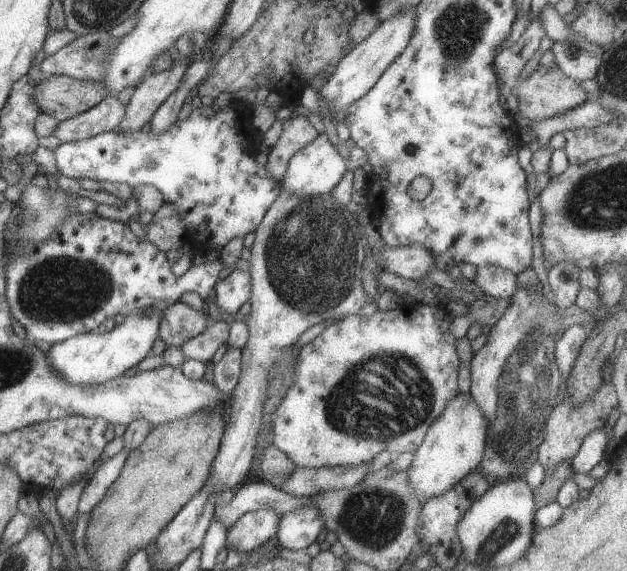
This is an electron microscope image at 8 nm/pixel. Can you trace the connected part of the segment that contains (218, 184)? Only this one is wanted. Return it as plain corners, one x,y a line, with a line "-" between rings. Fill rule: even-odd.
213,101
211,106
200,105
200,107
193,108
187,118
176,120
176,122
174,122
168,130
164,130
162,134
152,134
151,131
145,132
144,130
136,130
126,134
126,132
116,130
102,132
86,140
60,143
60,145
56,146
53,150
56,162
55,166
60,174
68,178
74,178
76,181
80,178
88,178
88,180
96,180
98,182
124,182
130,187
152,185
162,195
164,203
170,204
170,206
174,206
174,210
178,210
178,218
180,218
182,226
184,226
191,240
194,241
194,244
200,246
199,252
195,251
194,255
202,254
202,252
206,252
206,250
210,250
210,248
214,248
212,250
220,250
220,248
229,240
232,240
232,238
243,238
248,232
254,230
254,228
258,226
258,222
262,220
262,216
264,216
266,210
268,210
268,206
274,202
274,198
278,196
278,192
281,189
281,184
276,182
276,180
266,172
266,166
255,161
256,140
260,138
260,135
257,131
252,130
248,122
248,114
250,114
248,110
244,112
244,110
238,110
238,108
236,108
235,114
232,104
230,104
230,106
226,104
226,106
220,108

